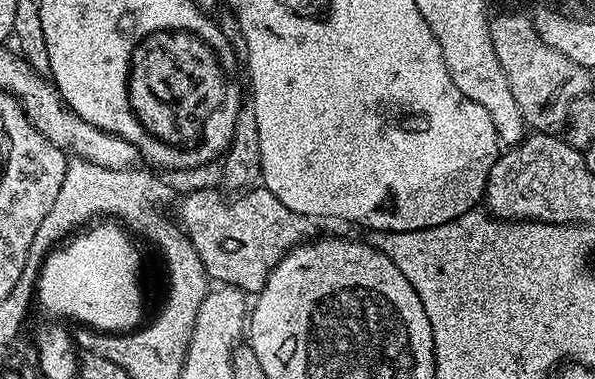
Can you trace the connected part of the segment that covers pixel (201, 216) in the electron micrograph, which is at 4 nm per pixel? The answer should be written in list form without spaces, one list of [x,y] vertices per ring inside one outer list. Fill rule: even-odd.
[[[251,188],[240,193],[231,203],[226,206],[219,199],[219,194],[215,190],[195,190],[192,194],[187,194],[183,198],[183,203],[179,206],[178,225],[184,235],[193,244],[197,256],[201,256],[203,271],[207,273],[208,279],[224,286],[236,286],[239,290],[248,295],[258,295],[263,285],[267,283],[267,277],[277,268],[279,261],[305,242],[312,241],[316,237],[316,219],[306,218],[301,212],[293,212],[273,196],[265,188]]]

